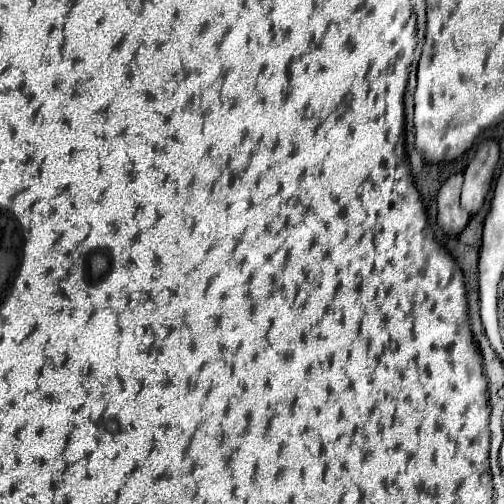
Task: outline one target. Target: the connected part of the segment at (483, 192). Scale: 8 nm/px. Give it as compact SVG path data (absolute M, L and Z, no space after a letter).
M495 140L481 142L473 160L465 170L465 184L461 194L461 206L469 212L469 216L475 216L485 204L497 162L499 162L499 144Z

